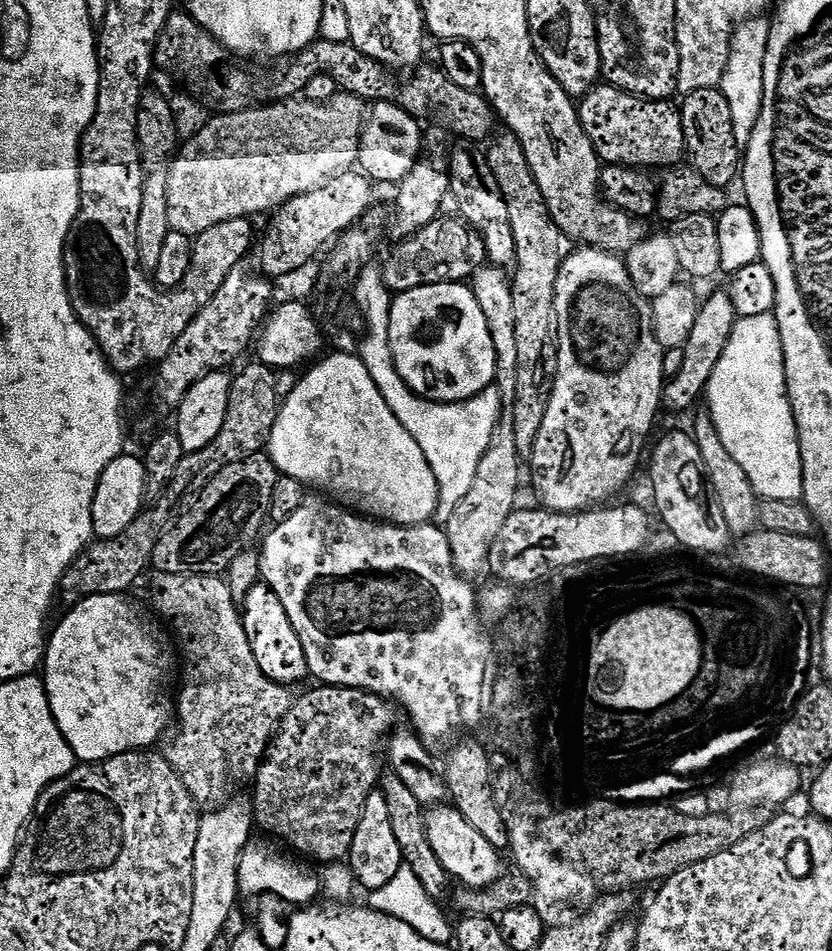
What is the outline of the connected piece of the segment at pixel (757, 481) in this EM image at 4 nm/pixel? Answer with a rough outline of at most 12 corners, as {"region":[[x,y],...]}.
{"region":[[773,313],[737,319],[706,411],[761,501],[803,501]]}

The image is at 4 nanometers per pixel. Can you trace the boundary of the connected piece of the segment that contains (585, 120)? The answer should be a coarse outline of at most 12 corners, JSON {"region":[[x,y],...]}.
{"region":[[597,86],[579,101],[605,165],[675,165],[680,108]]}

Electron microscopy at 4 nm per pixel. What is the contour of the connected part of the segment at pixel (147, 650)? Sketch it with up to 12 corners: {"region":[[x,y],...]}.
{"region":[[102,592],[51,629],[42,679],[77,761],[174,724],[177,649]]}

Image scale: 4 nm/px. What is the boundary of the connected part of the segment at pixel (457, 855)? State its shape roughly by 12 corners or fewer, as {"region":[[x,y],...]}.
{"region":[[456,808],[425,815],[430,846],[447,875],[483,891],[504,868]]}

